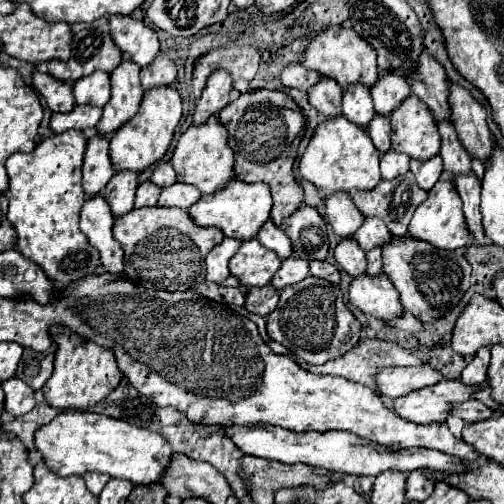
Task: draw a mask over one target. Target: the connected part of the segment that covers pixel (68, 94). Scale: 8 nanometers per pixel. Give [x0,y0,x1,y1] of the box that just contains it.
[32,71,76,113]

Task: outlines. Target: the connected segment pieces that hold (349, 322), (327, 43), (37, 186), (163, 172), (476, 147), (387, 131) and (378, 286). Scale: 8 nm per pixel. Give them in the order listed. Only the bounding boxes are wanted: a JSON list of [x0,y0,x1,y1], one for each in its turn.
[[266,261,362,363],[302,25,378,89],[6,131,100,287],[152,161,176,187],[448,79,492,161],[368,115,392,153],[350,273,402,321]]

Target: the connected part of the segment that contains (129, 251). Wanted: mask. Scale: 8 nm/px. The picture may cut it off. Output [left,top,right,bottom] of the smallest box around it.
[114,207,224,291]

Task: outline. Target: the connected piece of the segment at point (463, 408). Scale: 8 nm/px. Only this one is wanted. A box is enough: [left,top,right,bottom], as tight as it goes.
[450,399,498,421]

